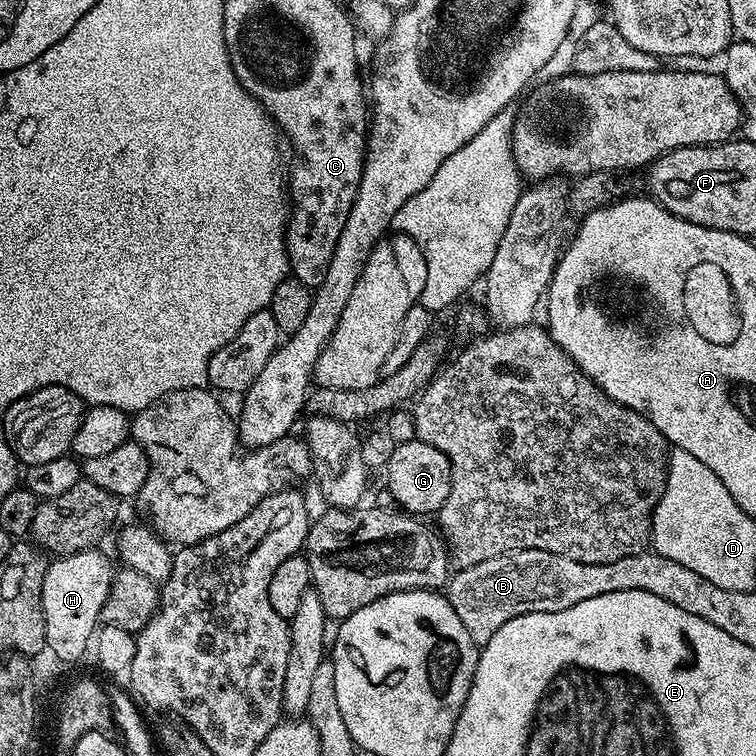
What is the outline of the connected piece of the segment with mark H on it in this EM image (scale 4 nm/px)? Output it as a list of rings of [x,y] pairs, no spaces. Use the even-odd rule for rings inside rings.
[[[89,550],[53,559],[42,582],[42,614],[46,622],[46,646],[60,660],[80,660],[86,644],[101,623],[102,606],[110,594],[114,567],[100,550]]]

